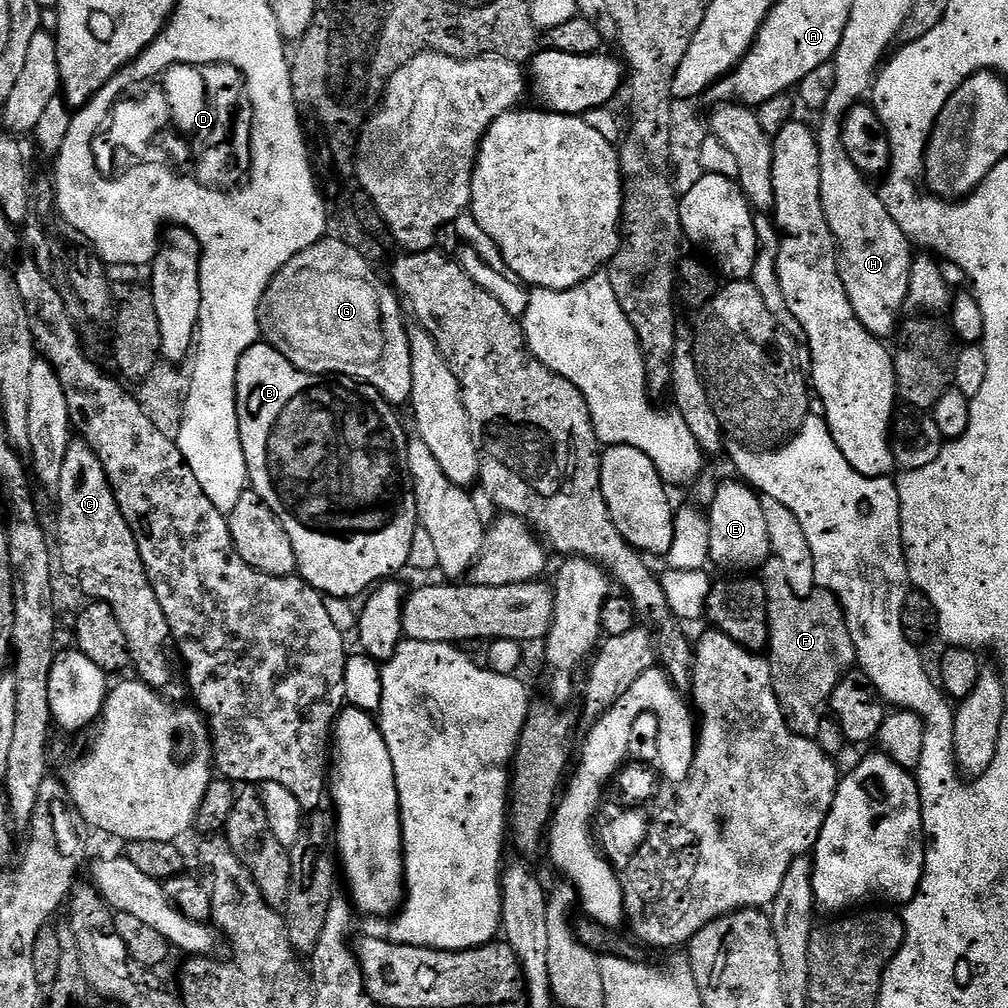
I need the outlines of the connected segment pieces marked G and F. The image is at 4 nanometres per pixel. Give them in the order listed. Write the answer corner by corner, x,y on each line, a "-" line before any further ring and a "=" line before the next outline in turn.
331,238
319,240
314,246
302,250
302,254
290,258
290,262
286,262
286,266
282,266
280,273
270,282
270,286
260,303
260,334
263,343
268,344
274,350
278,350
278,354
286,357
299,372
308,372
311,376
359,380
360,383
368,384
374,390
378,390
378,394
382,394
382,398
387,400
389,404
393,406
407,405
412,398
412,359
410,358
410,338
408,337
409,325
404,324
405,309
402,307
401,297
389,287
386,280
385,284
383,278
368,265
367,258
354,245
347,244
344,240
331,240
=
772,555
764,564
762,579
768,599
766,659
772,668
772,685
780,703
780,711
792,731
799,736
814,738
818,734
818,726
822,726
822,722
829,715
832,695
841,677
856,664
854,638
850,638
840,599
833,592
823,590
812,592
806,598
798,598
798,594
790,590
790,582
786,582
784,563
777,556

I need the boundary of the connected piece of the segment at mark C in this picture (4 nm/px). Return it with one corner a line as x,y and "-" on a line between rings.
73,438
70,446
66,450
66,462
62,462
62,478
60,485
54,490
55,496
60,498
60,513
56,516
56,536
54,532
54,544
58,549
58,564
64,567
64,572
68,576
73,576
76,579
76,584
82,591
88,595
93,601
101,604
108,604
114,610
114,614
118,614
118,622
122,625
122,630
126,634
126,642
130,646
130,658
132,659
131,667
136,668
135,675
144,684
157,690
164,690
168,684
168,679
172,676
172,664
168,661
168,648
170,652
170,641
172,640
172,631
166,622
166,614
162,614
162,606
158,606
158,594
154,594
154,590
150,586
150,578
146,574
146,570
142,566
142,554
138,554
138,542
134,542
134,534
130,530
130,526
126,522
126,518
122,518
122,510
118,506
118,502
114,498
114,490
108,481
106,470
102,466
102,462
98,458
98,454
94,454
94,450
85,440

